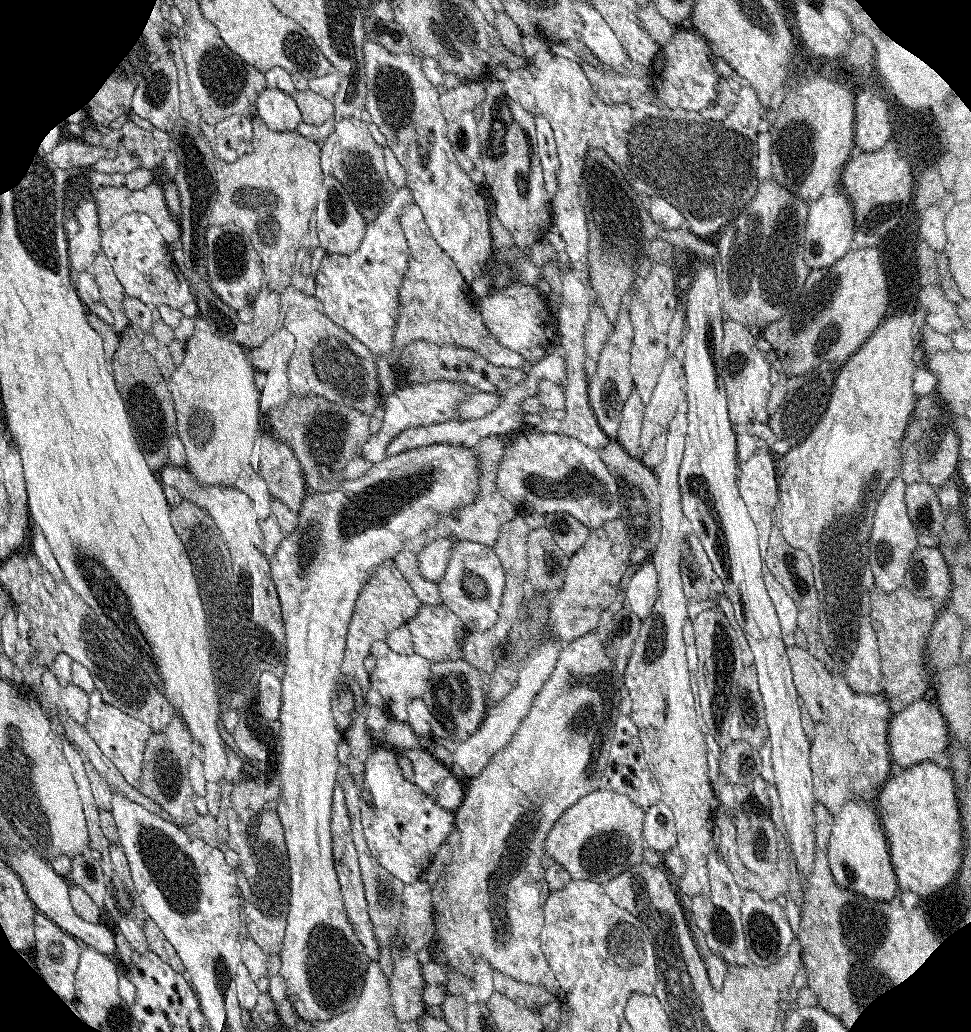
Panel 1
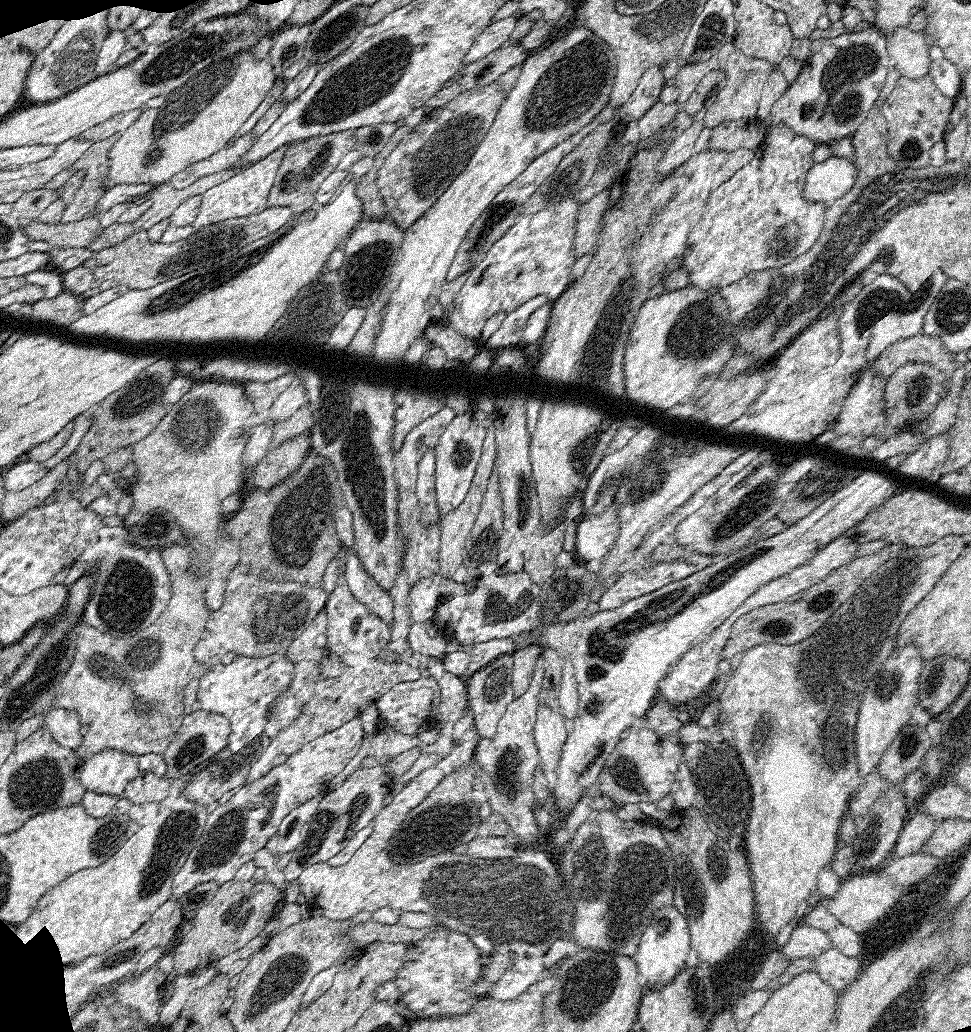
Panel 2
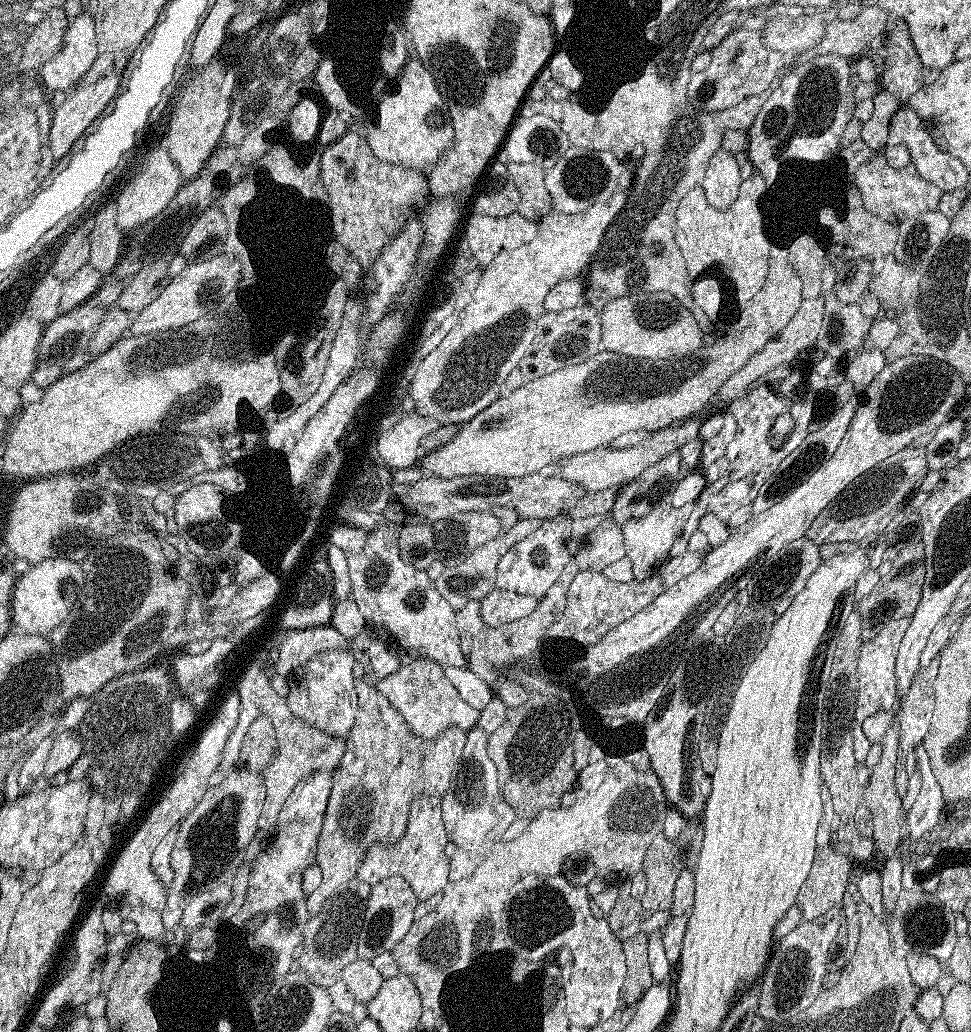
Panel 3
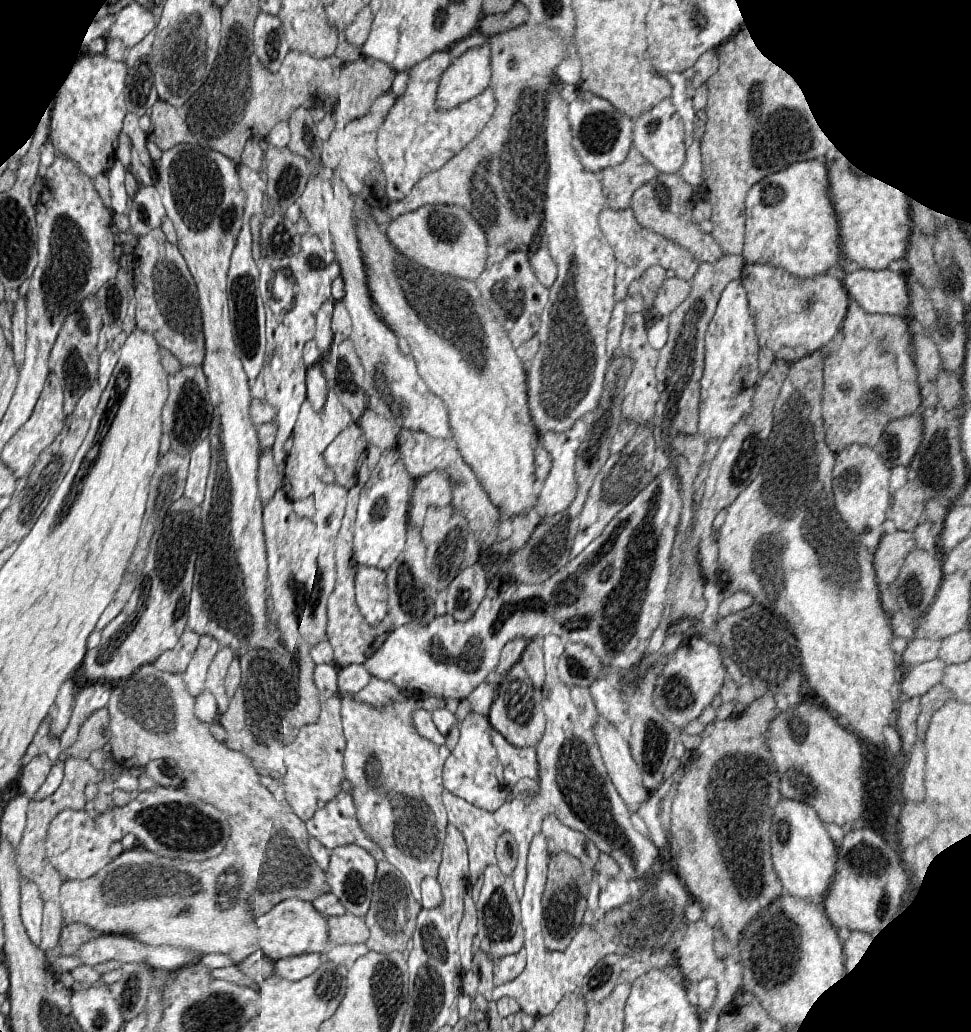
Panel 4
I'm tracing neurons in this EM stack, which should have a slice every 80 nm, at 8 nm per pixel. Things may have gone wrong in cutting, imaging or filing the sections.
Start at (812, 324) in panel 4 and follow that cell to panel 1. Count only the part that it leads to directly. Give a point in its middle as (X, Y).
(849, 749)

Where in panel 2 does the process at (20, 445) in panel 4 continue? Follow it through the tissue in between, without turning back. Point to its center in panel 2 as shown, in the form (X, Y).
(244, 194)

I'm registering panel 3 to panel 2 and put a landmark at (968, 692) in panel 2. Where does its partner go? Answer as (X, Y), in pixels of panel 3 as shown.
(201, 211)

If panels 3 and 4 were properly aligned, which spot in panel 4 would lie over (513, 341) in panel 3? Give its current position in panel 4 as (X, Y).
(552, 323)

